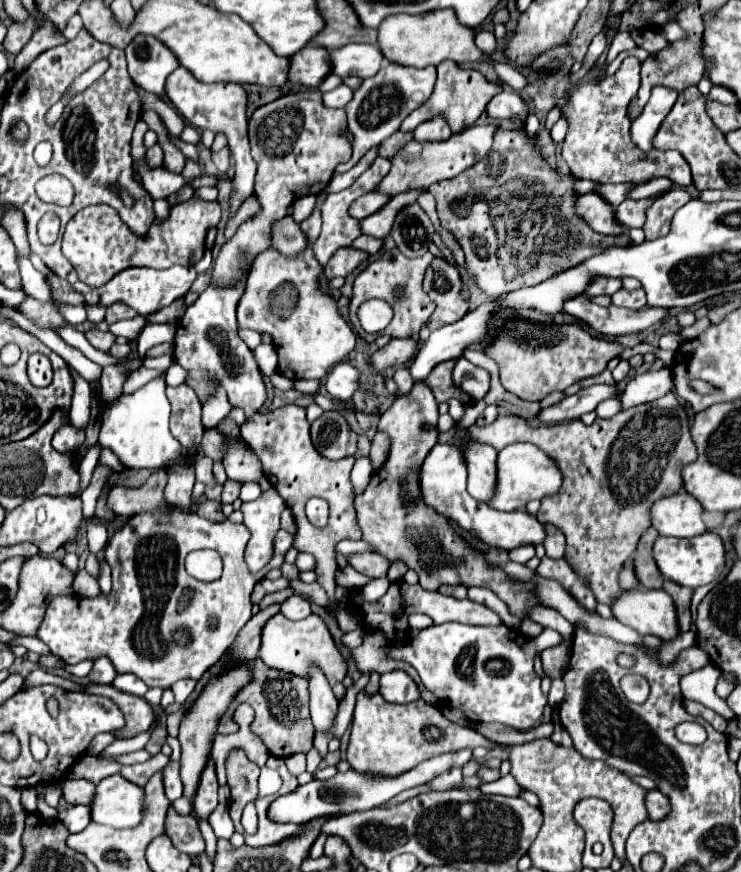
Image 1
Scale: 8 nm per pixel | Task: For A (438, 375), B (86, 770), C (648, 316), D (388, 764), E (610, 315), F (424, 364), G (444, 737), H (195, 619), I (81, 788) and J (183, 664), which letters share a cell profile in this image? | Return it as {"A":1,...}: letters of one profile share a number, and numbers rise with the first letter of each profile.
{"A":1,"B":2,"C":3,"D":4,"E":3,"F":5,"G":4,"H":6,"I":7,"J":6}

